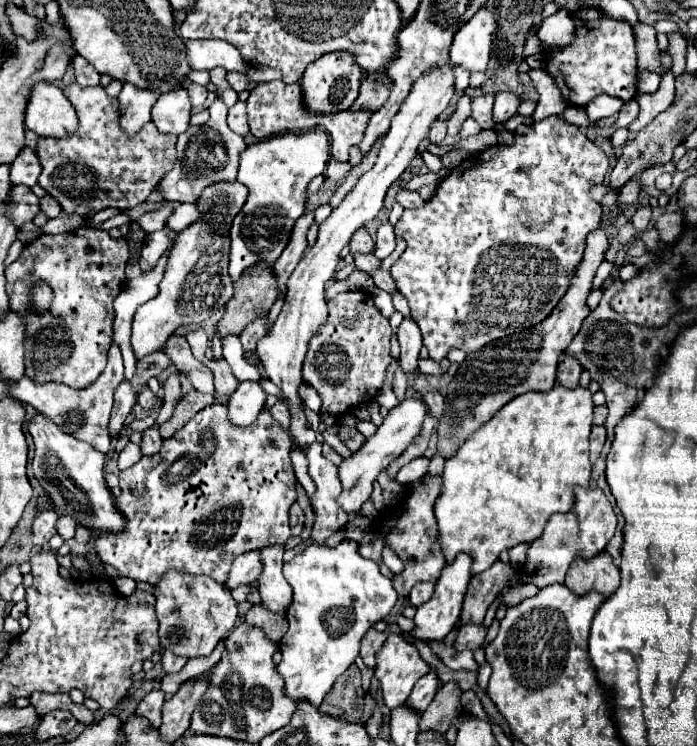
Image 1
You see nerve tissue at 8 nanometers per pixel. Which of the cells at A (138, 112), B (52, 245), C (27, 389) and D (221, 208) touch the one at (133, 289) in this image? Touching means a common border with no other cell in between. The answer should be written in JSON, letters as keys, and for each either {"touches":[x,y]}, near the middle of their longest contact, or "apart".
{"A":"apart","B":{"touches":[114,310]},"C":{"touches":[122,357]},"D":{"touches":[138,307]}}

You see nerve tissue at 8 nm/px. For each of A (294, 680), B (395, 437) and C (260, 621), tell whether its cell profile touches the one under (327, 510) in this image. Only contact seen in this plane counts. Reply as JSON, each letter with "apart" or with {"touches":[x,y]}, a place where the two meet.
{"A":{"touches":[318,545]},"B":{"touches":[341,492]},"C":"apart"}

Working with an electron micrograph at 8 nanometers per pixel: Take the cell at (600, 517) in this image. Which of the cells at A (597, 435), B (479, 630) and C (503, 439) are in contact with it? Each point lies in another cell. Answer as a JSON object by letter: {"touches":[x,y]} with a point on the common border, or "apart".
{"A":"apart","B":"apart","C":{"touches":[561,512]}}

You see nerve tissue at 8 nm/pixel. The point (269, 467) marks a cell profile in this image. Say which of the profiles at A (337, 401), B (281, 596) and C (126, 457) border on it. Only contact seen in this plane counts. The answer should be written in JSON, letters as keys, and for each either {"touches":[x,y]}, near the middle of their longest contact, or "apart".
{"A":"apart","B":{"touches":[271,545]},"C":{"touches":[133,465]}}

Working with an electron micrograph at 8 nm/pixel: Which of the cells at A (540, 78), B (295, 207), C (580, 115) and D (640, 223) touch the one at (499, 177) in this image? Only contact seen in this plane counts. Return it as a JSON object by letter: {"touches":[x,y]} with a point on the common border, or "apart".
{"A":{"touches":[547,117]},"B":"apart","C":{"touches":[571,123]},"D":"apart"}

